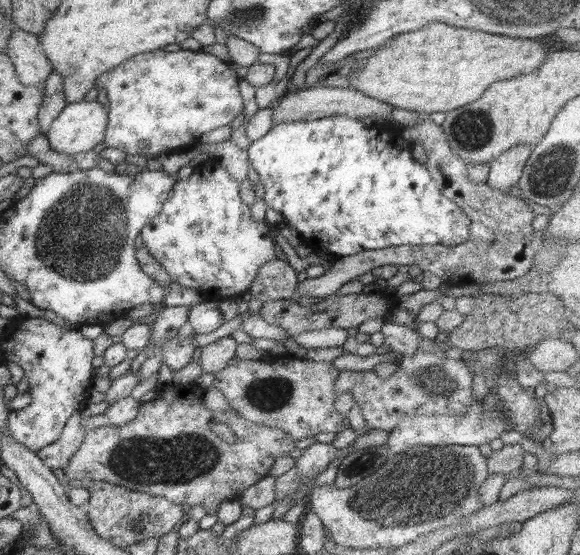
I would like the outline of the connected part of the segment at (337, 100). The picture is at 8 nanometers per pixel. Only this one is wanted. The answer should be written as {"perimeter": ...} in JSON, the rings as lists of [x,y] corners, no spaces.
{"perimeter":[[[319,84],[313,85],[312,87],[303,87],[302,89],[289,89],[271,107],[273,108],[273,127],[276,127],[278,123],[296,120],[321,120],[322,118],[338,114],[347,115],[348,117],[359,120],[368,119],[369,121],[375,121],[380,118],[391,119],[391,113],[394,111],[392,105],[364,95],[361,91],[354,90],[350,87],[334,88]]]}

